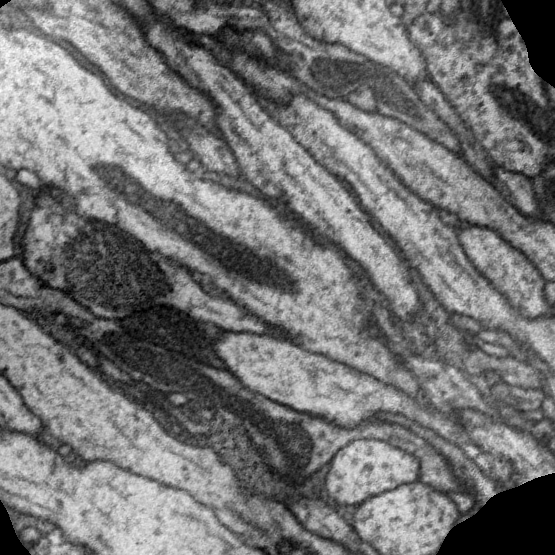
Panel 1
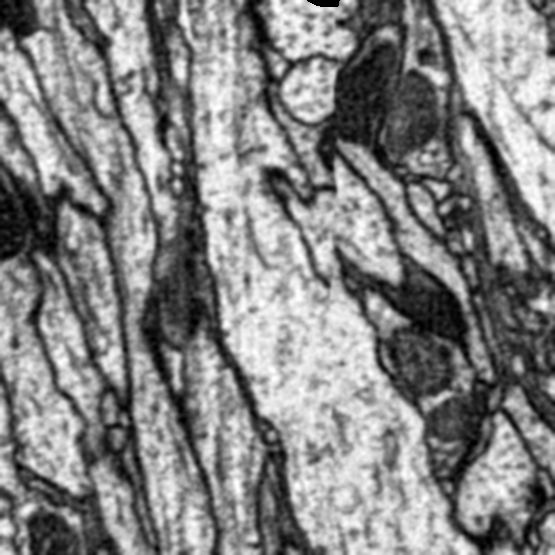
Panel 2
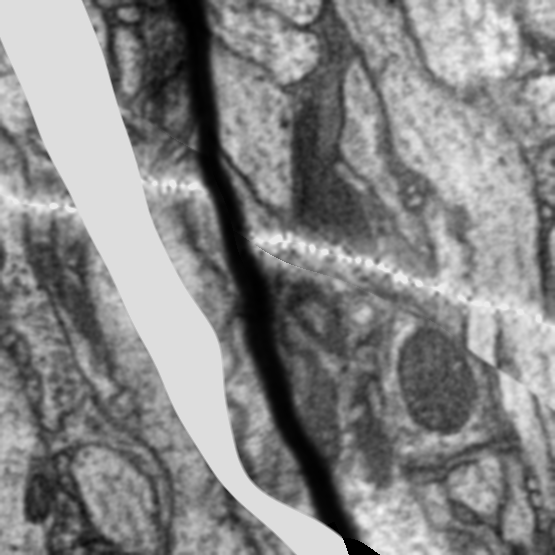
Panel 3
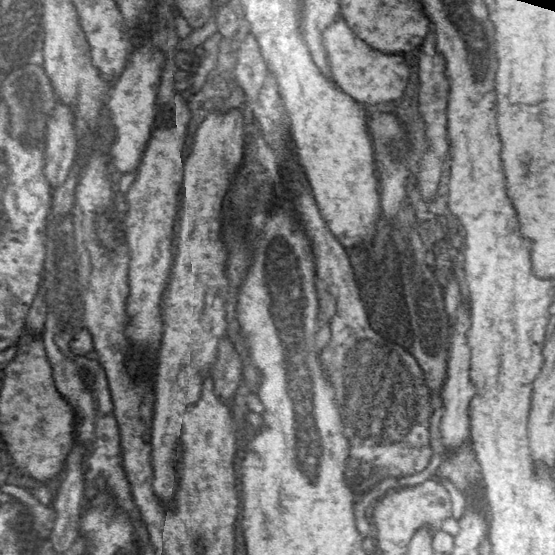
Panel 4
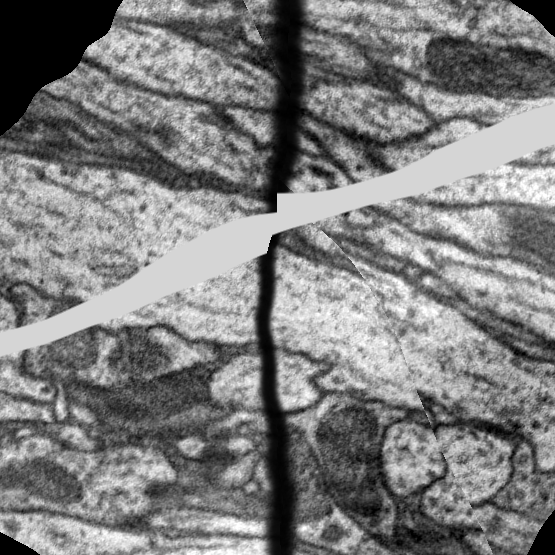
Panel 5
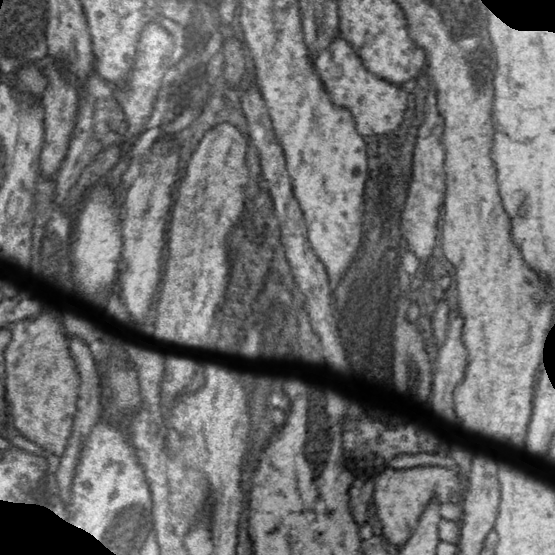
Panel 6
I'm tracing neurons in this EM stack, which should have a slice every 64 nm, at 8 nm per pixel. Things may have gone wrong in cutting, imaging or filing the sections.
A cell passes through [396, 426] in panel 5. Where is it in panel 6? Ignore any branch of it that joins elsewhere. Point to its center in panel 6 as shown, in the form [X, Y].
[379, 108]

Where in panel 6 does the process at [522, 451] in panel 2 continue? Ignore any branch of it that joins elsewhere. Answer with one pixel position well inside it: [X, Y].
[402, 498]

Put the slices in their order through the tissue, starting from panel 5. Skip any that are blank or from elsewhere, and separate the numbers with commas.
5, 2, 1, 4, 6, 3

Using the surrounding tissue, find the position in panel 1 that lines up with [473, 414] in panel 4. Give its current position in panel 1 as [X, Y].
[35, 330]

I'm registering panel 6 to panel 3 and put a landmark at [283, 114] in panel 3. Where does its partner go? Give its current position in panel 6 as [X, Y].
[357, 162]

